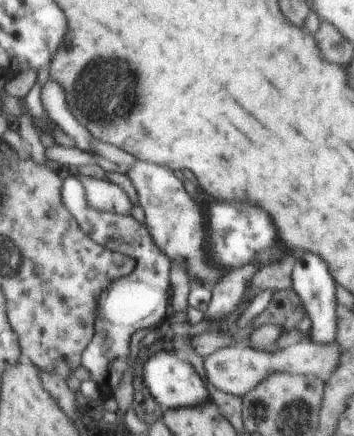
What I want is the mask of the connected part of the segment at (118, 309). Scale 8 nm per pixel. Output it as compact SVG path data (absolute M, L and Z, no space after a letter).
M68 176L64 180L62 200L92 240L111 251L129 255L138 265L130 276L114 282L105 290L105 294L100 295L96 310L96 331L82 358L82 365L93 374L92 380L97 385L108 384L109 392L115 394L125 372L129 370L133 334L139 328L156 328L170 312L171 259L153 241L145 224L133 216L107 213L91 207L80 176Z

